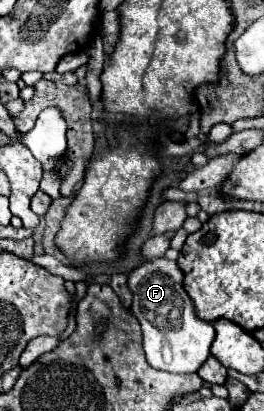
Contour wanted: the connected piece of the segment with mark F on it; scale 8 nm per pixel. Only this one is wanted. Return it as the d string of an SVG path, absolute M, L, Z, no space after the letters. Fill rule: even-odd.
M167 258L149 260L129 274L127 286L133 294L131 310L143 328L143 348L147 354L147 362L153 368L177 374L197 372L209 356L209 348L215 338L215 328L211 322L205 322L197 316L193 300L183 288L183 272L179 270L177 262ZM157 316L163 316L167 324L157 326L153 322Z

